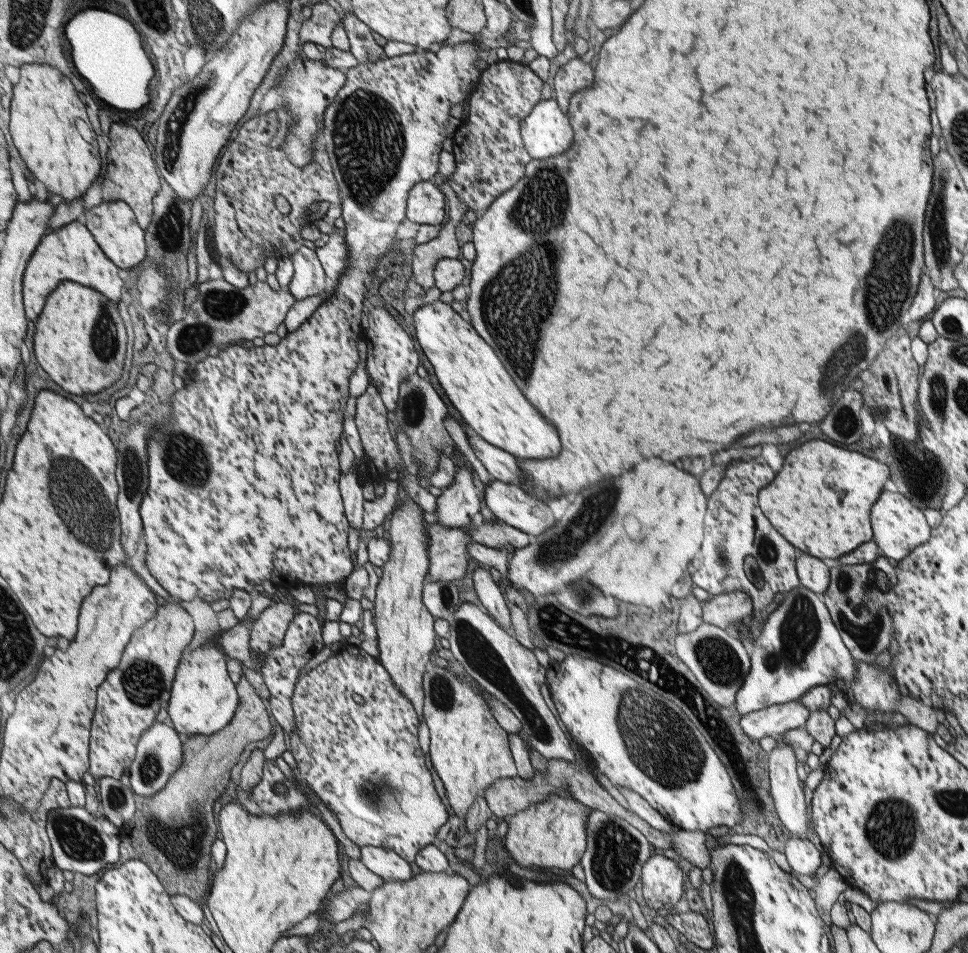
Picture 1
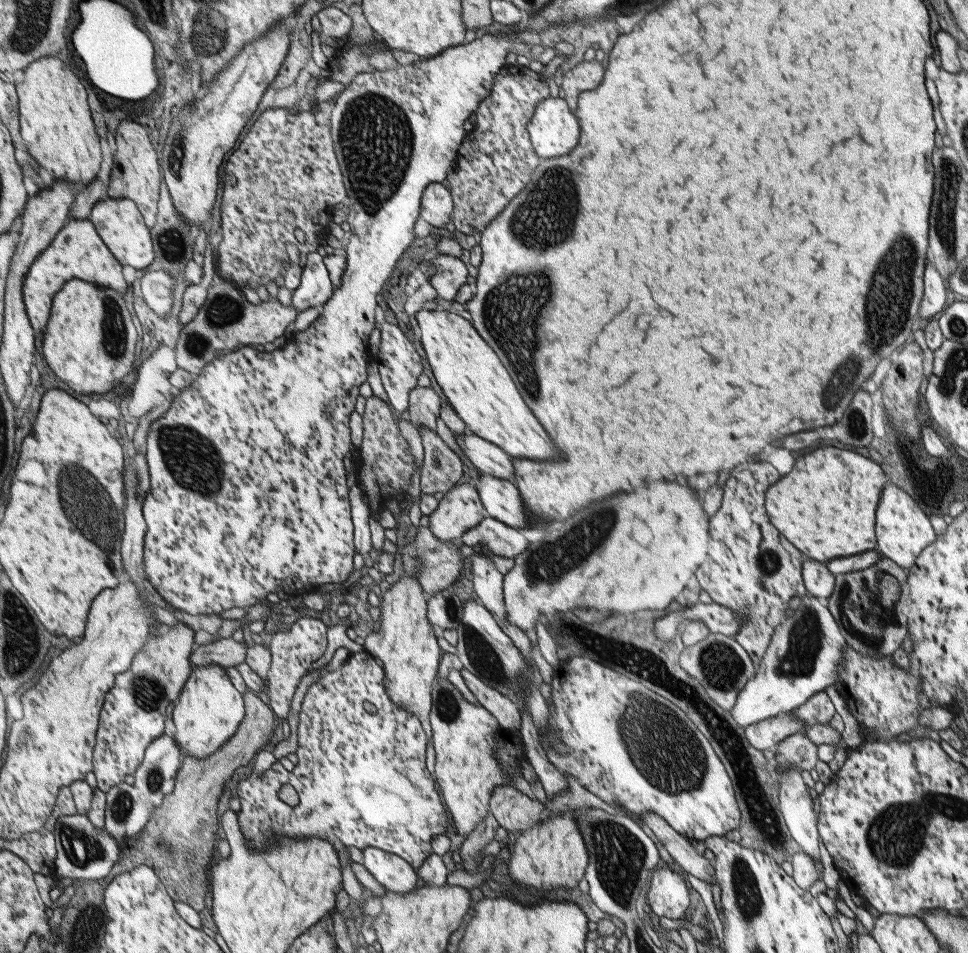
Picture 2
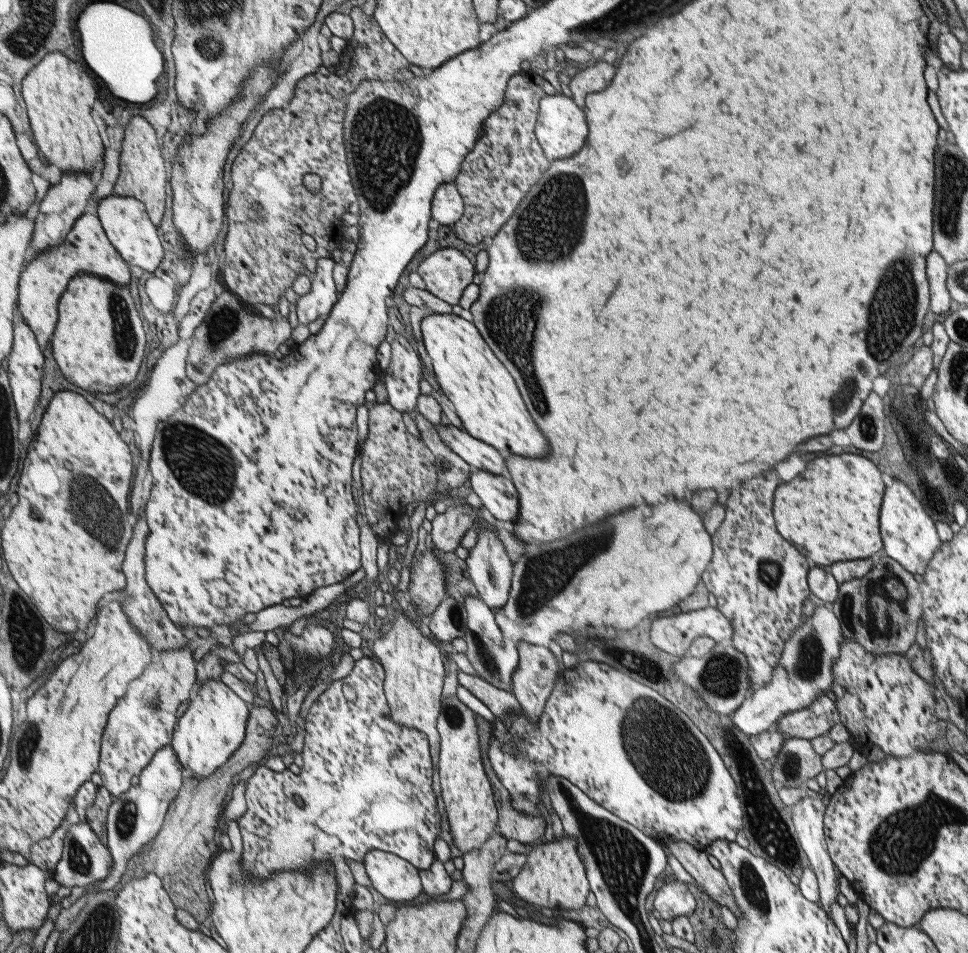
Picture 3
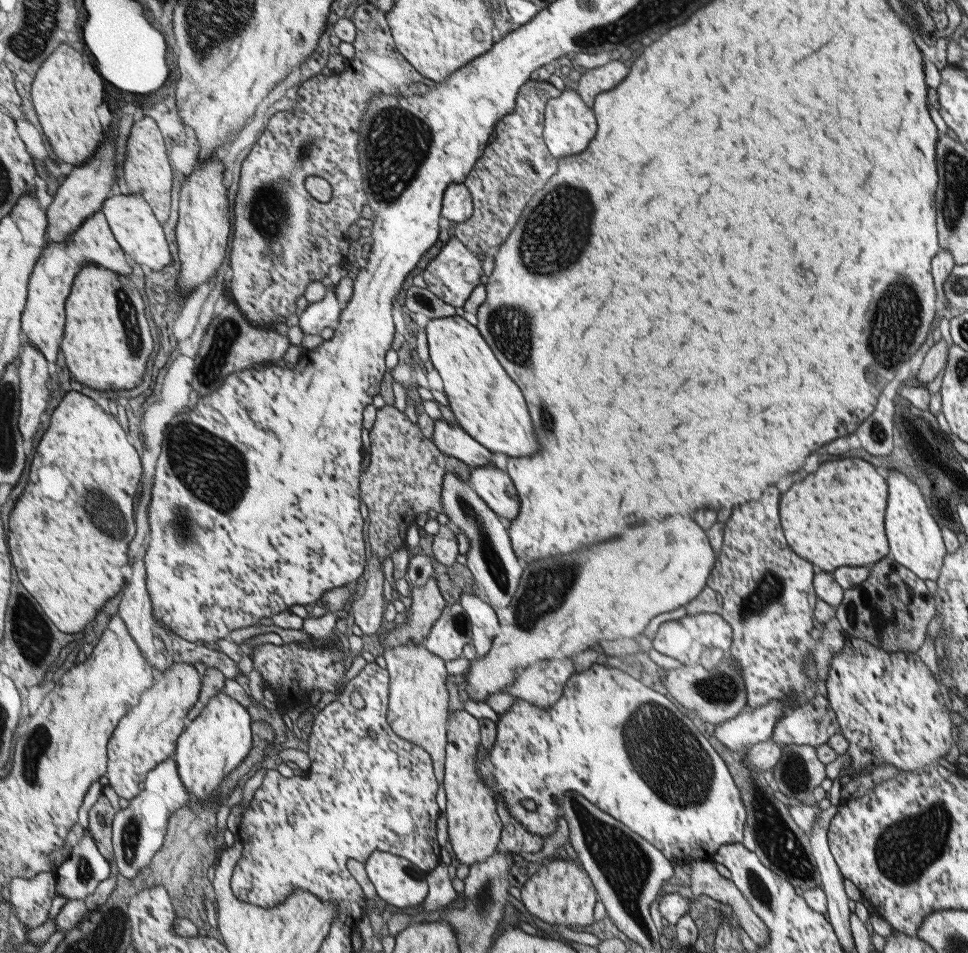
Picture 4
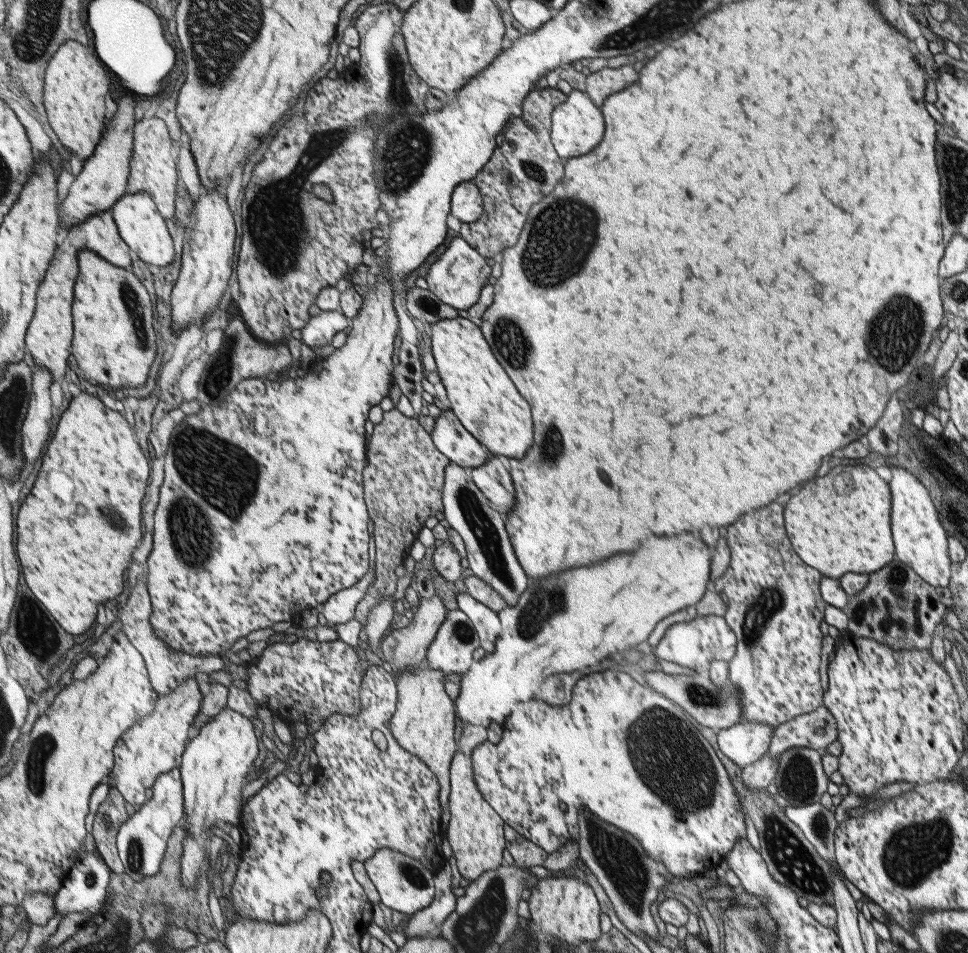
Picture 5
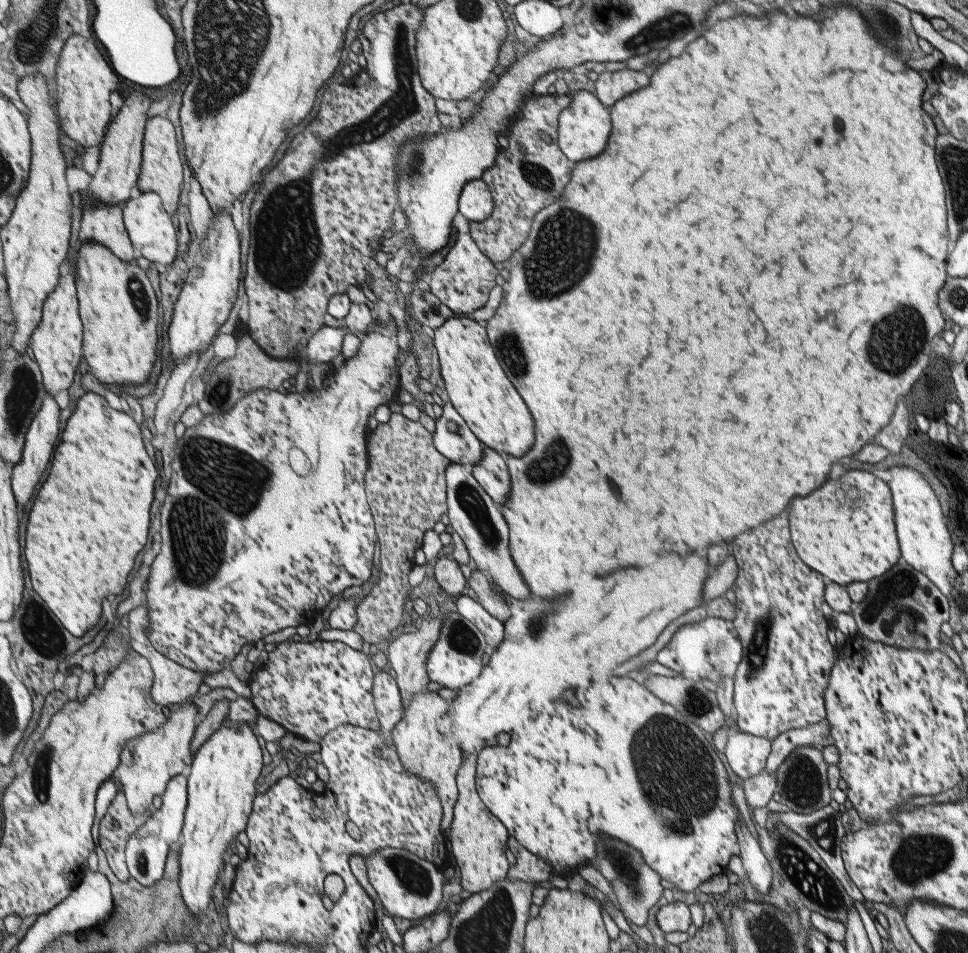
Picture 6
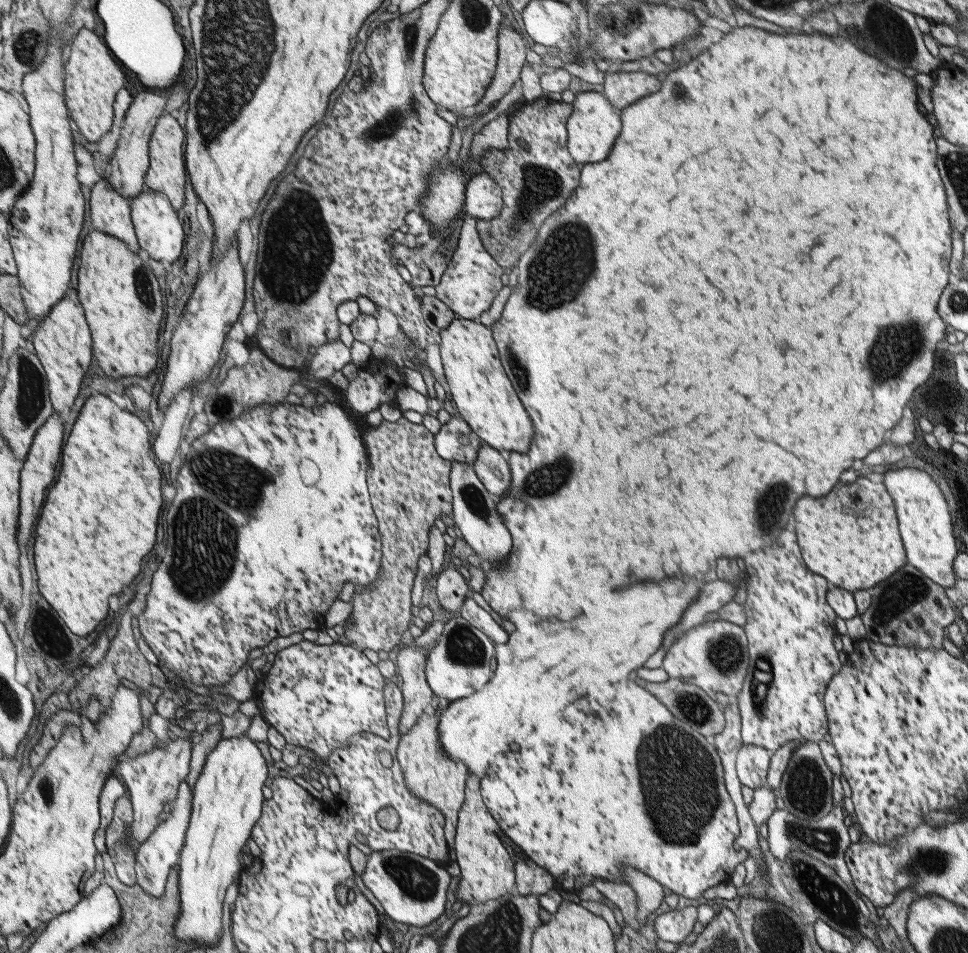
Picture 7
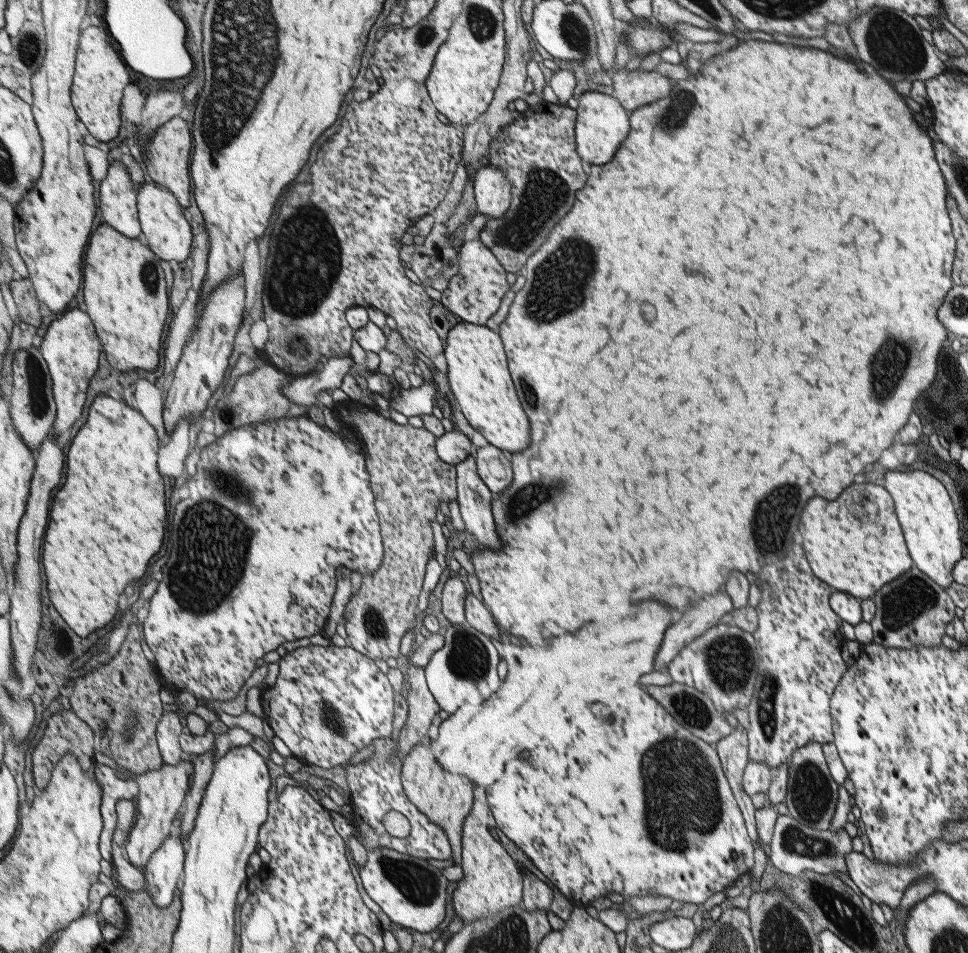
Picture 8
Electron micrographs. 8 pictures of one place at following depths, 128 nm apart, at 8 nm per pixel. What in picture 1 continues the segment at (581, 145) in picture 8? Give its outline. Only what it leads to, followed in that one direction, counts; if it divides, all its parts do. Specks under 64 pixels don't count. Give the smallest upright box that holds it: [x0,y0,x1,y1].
[521,100,573,160]

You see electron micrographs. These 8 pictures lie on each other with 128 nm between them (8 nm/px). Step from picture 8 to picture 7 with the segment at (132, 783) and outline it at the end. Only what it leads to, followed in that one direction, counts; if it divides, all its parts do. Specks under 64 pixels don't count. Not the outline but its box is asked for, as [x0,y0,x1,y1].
[96,774,128,853]

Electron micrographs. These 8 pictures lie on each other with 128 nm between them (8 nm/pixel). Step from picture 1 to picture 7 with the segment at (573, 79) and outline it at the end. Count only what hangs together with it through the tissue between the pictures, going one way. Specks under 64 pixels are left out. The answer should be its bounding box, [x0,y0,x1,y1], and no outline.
[601,71,660,110]

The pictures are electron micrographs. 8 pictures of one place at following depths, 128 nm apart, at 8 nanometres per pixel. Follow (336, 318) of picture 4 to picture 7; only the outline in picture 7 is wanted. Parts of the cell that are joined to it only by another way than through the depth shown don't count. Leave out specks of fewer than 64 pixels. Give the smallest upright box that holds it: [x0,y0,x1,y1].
[308,340,350,380]

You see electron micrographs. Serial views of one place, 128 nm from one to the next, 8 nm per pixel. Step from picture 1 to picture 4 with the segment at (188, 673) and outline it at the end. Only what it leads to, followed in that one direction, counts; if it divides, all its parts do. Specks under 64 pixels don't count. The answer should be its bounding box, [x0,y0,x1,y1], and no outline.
[175,692,254,800]

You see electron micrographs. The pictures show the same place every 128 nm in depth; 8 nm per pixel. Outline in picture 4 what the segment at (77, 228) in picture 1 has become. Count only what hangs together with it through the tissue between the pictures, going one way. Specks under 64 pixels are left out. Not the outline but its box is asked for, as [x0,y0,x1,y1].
[22,211,133,366]

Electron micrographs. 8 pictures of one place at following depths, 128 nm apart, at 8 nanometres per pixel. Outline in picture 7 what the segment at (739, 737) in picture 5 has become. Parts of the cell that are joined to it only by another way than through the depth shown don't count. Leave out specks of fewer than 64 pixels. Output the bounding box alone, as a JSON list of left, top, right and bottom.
[735,744,772,788]

